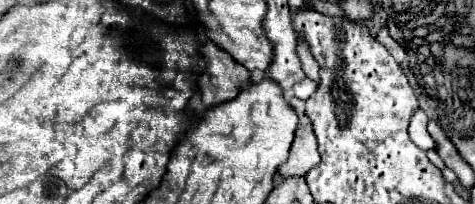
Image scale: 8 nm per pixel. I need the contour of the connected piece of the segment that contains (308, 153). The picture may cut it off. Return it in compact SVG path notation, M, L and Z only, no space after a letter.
M292 97L290 105L296 109L296 113L300 117L300 123L298 123L296 137L294 137L294 143L292 143L292 149L290 149L290 157L288 157L286 163L282 163L278 167L278 173L284 175L284 177L290 177L290 175L304 177L304 173L308 169L312 169L320 163L320 153L318 153L312 121L306 115L304 101L298 99L298 97Z

